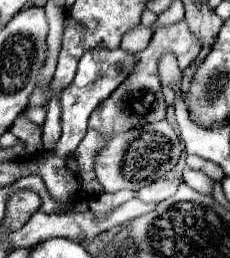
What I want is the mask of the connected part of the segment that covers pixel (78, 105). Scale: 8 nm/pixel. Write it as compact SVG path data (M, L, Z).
M94 47L92 51L84 53L84 57L78 63L78 71L74 81L60 93L60 105L62 105L62 137L56 145L56 149L50 152L44 152L42 157L37 159L43 162L51 155L58 157L68 157L70 153L76 151L78 143L82 141L86 133L86 123L90 113L104 101L108 99L114 89L118 89L120 83L128 79L128 75L134 71L136 65L136 55L124 51L124 49L104 49L104 47Z

